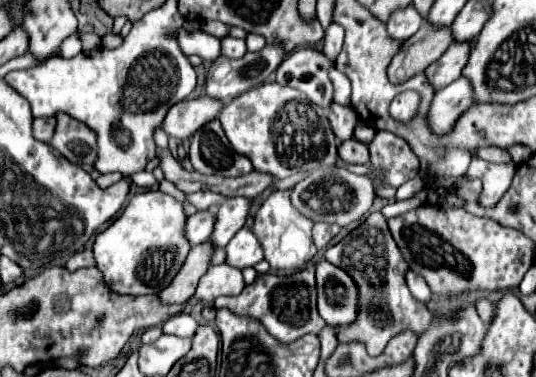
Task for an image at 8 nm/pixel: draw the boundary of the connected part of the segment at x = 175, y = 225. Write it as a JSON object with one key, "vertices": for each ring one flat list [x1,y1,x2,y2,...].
{"vertices":[[161,190,139,192,131,198,121,216,103,230,93,244,95,264,103,274,103,282,117,294,157,294,179,272,189,254,189,244,181,236,185,224,183,204]]}

